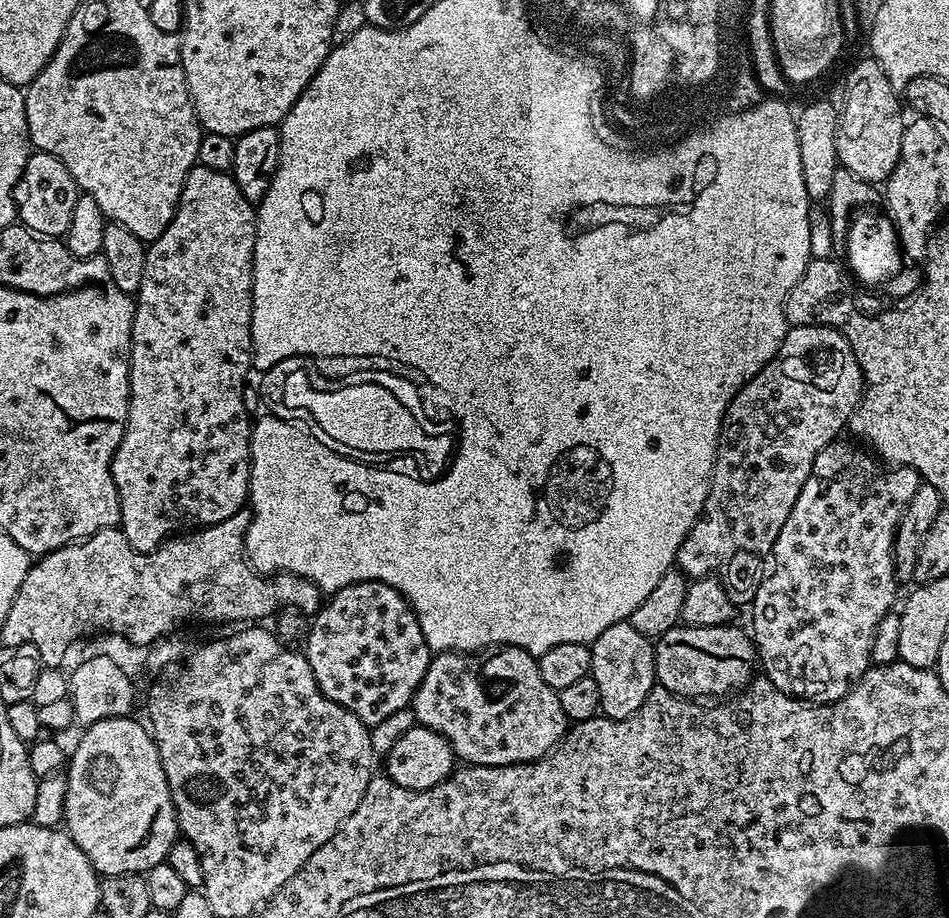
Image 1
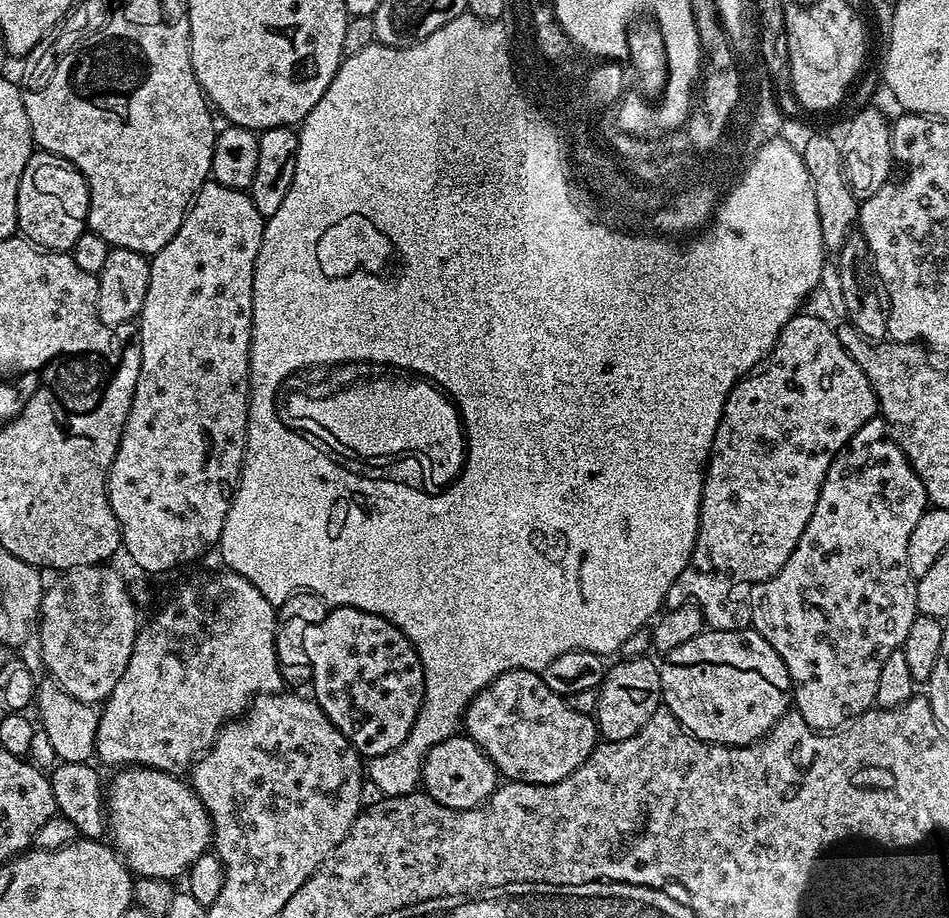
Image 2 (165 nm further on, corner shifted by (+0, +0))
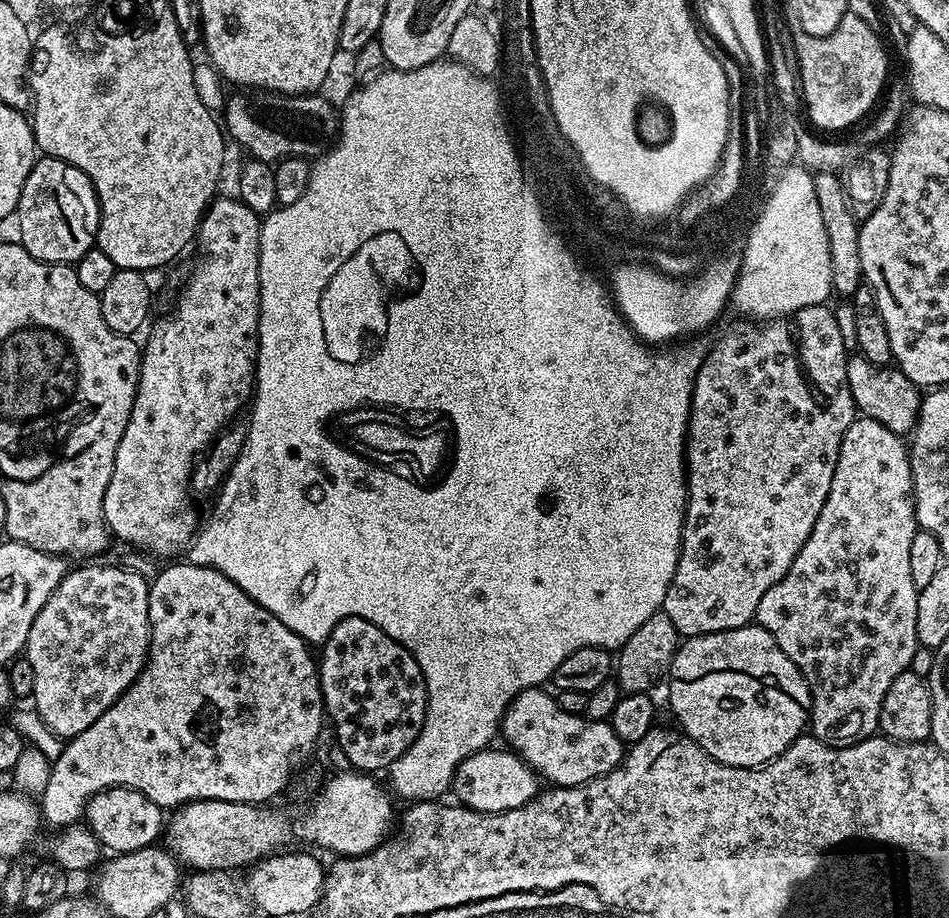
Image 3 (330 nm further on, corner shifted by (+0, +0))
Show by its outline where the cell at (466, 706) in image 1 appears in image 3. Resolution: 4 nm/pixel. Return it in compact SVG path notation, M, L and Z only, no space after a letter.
M543 687L527 688L513 698L500 721L503 743L521 756L549 785L569 788L605 776L621 766L626 745L614 734L608 720L590 720L575 716L558 706L555 695Z

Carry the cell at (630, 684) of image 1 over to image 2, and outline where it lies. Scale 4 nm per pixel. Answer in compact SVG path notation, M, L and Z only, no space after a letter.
M648 656L632 660L617 659L617 664L607 669L598 689L600 697L594 713L596 731L604 740L630 738L650 722L652 715L662 706L660 694L660 669L657 661Z

